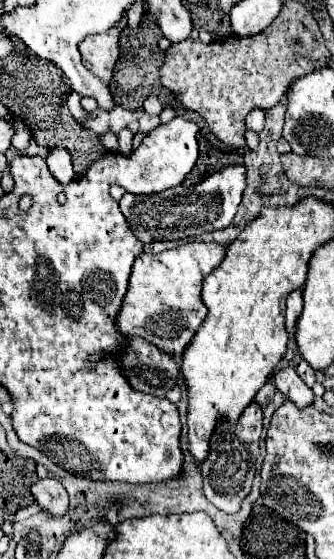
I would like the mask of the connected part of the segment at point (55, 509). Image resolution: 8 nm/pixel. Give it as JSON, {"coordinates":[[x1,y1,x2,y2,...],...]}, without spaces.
{"coordinates":[[40,479,32,485,32,495,36,503,46,509,52,517,64,517,68,513,68,493,58,479]]}

